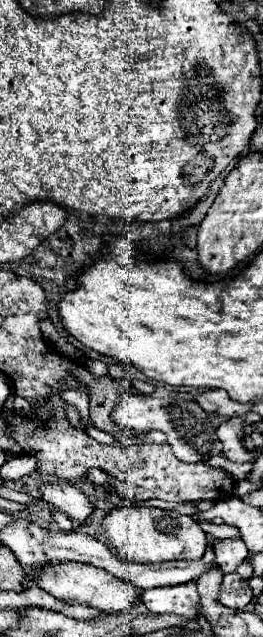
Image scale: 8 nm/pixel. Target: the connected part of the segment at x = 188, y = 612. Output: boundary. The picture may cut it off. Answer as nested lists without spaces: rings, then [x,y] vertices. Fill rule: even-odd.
[[[193,581],[181,583],[181,585],[169,585],[169,587],[155,587],[145,589],[141,595],[141,601],[153,615],[181,615],[185,619],[197,621],[197,607],[199,607],[199,595]]]

